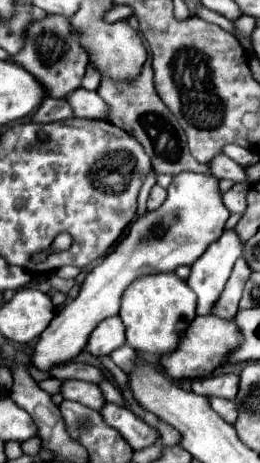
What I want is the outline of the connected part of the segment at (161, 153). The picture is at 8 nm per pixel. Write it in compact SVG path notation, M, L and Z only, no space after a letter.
M148 53L145 65L143 65L141 75L135 81L131 81L131 83L115 83L113 81L111 83L111 79L101 79L97 93L111 107L109 121L113 125L121 127L123 131L131 133L131 137L135 137L141 143L141 147L149 155L157 173L169 173L169 175L177 175L181 171L195 171L195 173L207 173L207 175L211 173L211 169L207 165L203 165L203 163L199 163L191 157L185 131L181 129L181 125L173 117L173 113L159 99L153 82L152 56L150 53Z

